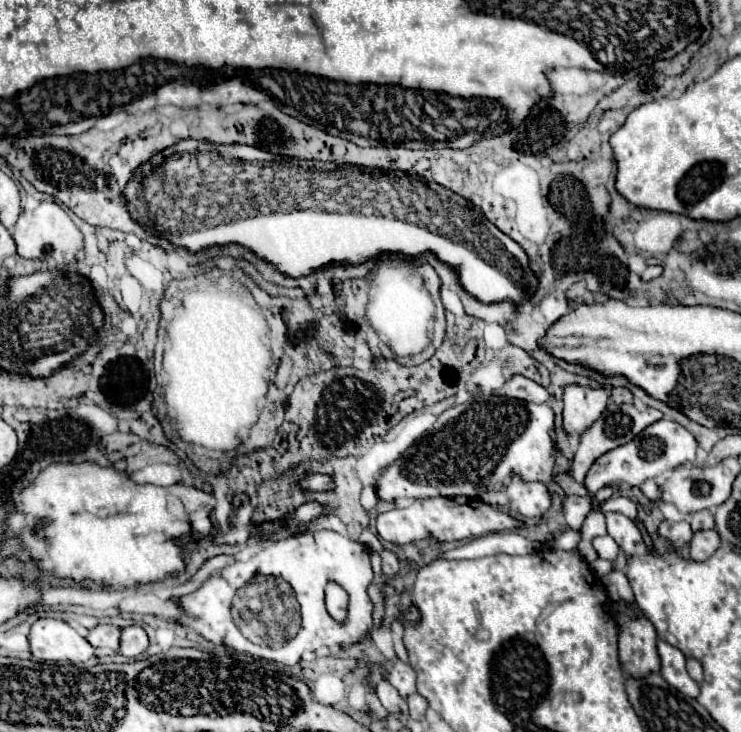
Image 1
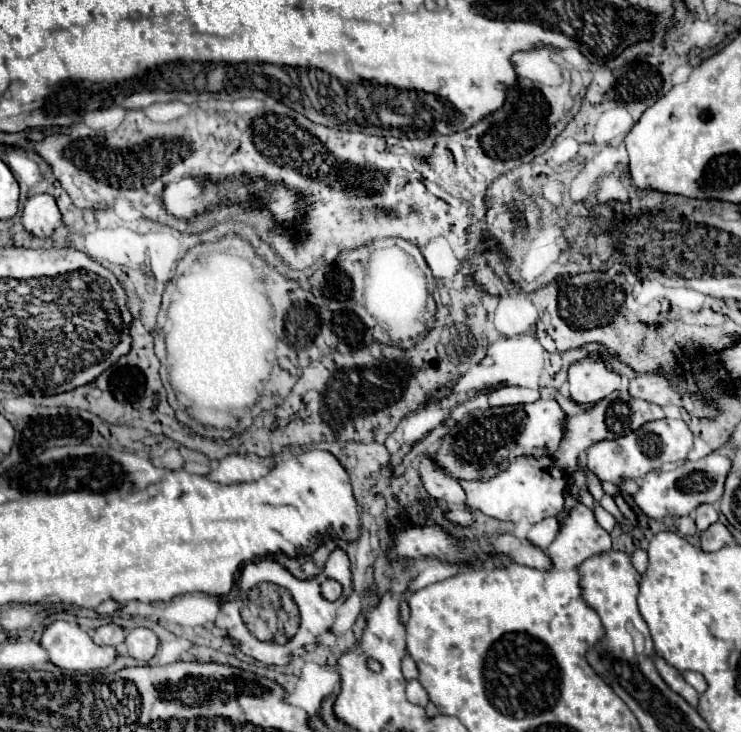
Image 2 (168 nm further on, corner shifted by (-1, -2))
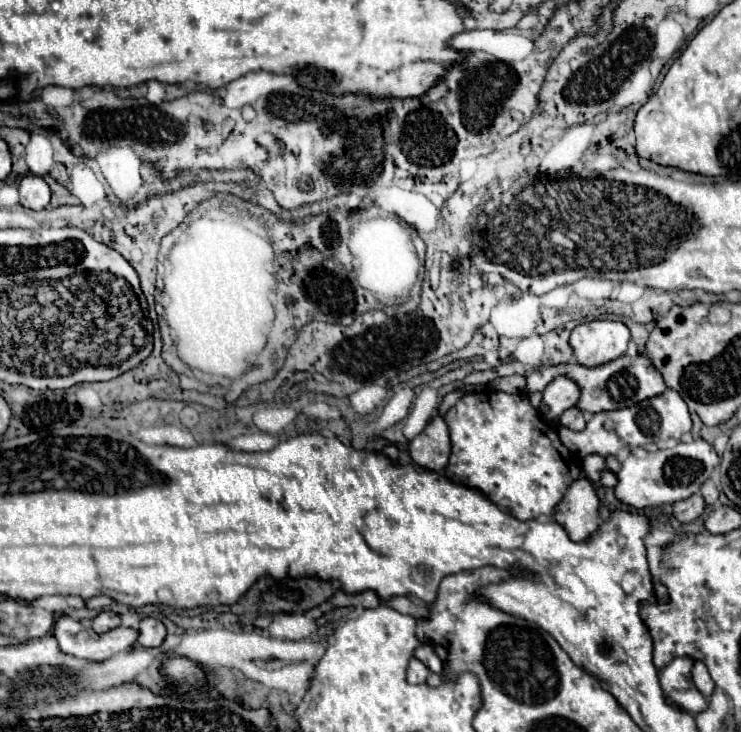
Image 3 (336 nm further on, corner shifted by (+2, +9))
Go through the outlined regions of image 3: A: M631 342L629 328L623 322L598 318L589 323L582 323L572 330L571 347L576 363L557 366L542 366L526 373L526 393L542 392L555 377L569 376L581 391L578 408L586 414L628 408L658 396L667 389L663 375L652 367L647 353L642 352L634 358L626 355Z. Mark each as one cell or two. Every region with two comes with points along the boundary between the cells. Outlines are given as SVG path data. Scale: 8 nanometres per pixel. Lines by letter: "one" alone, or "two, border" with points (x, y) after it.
A: two, border (625, 355), (615, 357), (598, 366), (584, 366), (581, 363), (576, 363)

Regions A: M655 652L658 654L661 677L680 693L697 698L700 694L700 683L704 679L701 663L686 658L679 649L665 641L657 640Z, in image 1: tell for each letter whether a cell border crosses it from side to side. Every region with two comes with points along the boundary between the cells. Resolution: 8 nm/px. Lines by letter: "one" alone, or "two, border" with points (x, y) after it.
A: two, border (686, 658), (685, 670), (699, 684)

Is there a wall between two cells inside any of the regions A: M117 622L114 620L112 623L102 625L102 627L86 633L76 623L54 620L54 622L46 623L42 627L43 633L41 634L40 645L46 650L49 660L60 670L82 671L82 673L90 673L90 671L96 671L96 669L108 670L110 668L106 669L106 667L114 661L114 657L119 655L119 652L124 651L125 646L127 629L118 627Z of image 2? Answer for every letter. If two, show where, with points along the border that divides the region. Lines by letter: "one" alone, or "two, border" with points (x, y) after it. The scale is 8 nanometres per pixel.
A: two, border (90, 631), (90, 637), (97, 644), (112, 646), (118, 652)

